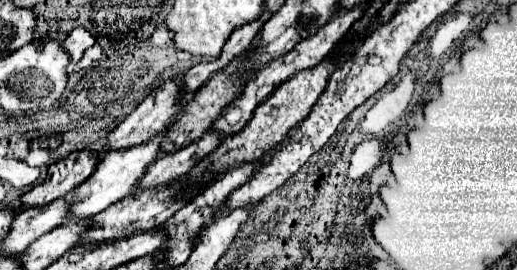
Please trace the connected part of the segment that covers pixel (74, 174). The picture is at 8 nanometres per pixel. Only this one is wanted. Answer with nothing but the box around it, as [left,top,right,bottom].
[21,151,99,209]

